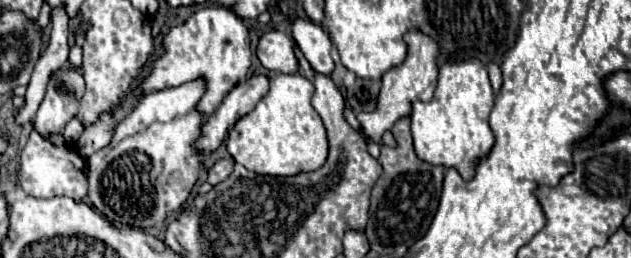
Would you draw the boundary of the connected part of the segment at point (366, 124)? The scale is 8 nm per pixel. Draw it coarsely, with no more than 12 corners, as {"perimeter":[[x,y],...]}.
{"perimeter":[[405,34],[407,58],[383,76],[377,112],[357,114],[363,132],[383,132],[429,102],[437,86],[439,42]]}

